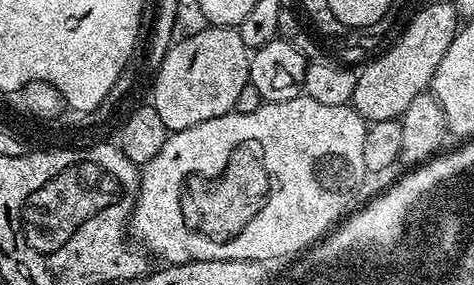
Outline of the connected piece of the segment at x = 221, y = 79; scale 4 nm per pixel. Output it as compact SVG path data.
M208 26L201 34L193 34L193 38L174 41L154 75L159 82L157 114L161 114L168 133L189 130L189 126L234 112L237 98L249 82L250 65L251 52L241 42L238 27Z

